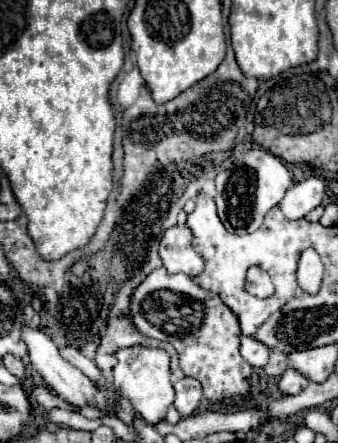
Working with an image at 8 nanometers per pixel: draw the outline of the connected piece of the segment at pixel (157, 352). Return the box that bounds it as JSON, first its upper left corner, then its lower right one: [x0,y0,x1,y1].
[112,346,174,424]

